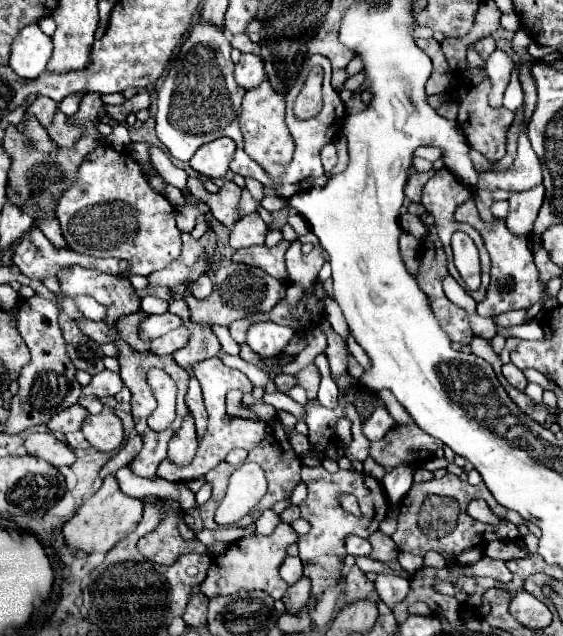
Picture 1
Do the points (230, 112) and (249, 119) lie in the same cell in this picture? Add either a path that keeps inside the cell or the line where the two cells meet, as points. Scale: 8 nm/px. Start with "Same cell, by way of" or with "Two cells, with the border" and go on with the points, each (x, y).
Two cells, with the border (245, 91), (240, 114), (241, 135), (243, 135), (243, 145), (247, 155), (254, 162), (257, 162), (269, 176), (270, 184), (263, 185)

